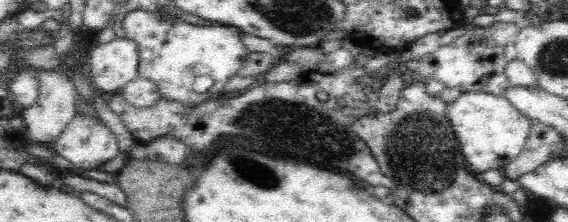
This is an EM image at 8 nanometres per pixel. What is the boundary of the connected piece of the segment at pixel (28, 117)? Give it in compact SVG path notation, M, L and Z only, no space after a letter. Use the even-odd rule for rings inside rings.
M37 70L35 78L38 84L38 95L36 101L28 108L24 108L21 117L26 125L26 132L23 136L26 139L50 146L50 144L60 135L60 132L71 123L71 119L76 114L76 104L78 92L72 85L68 70Z

